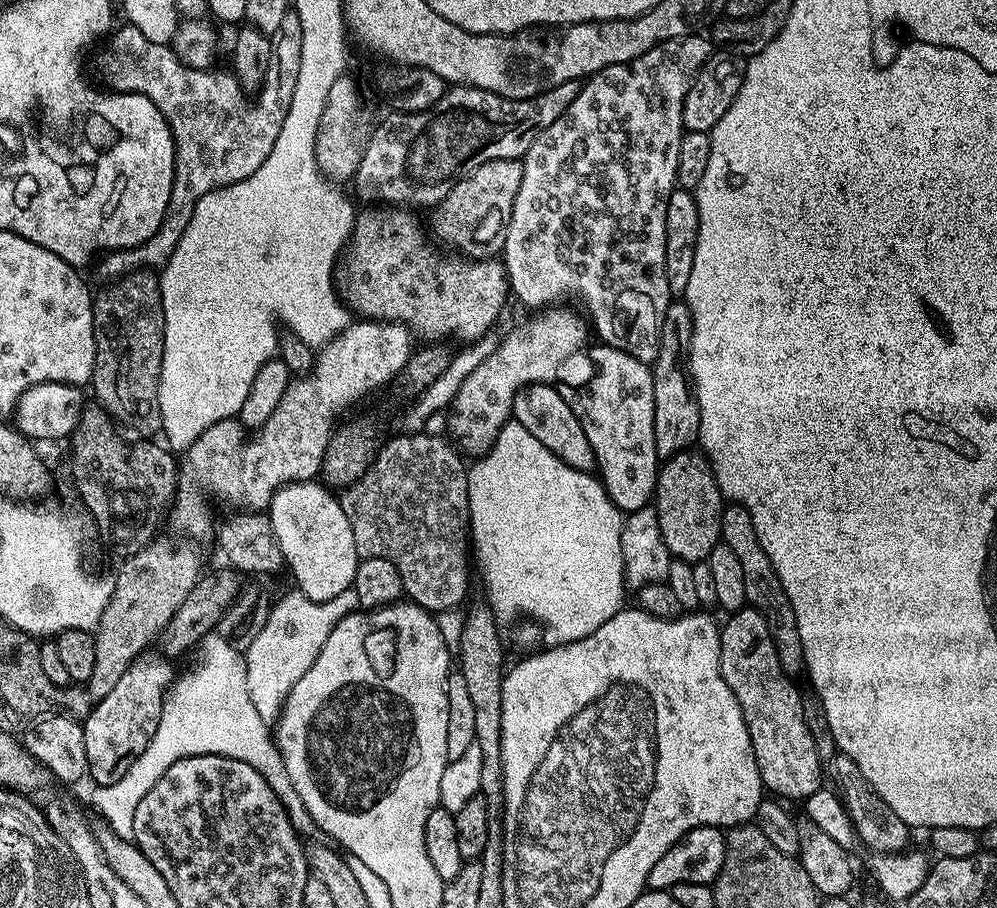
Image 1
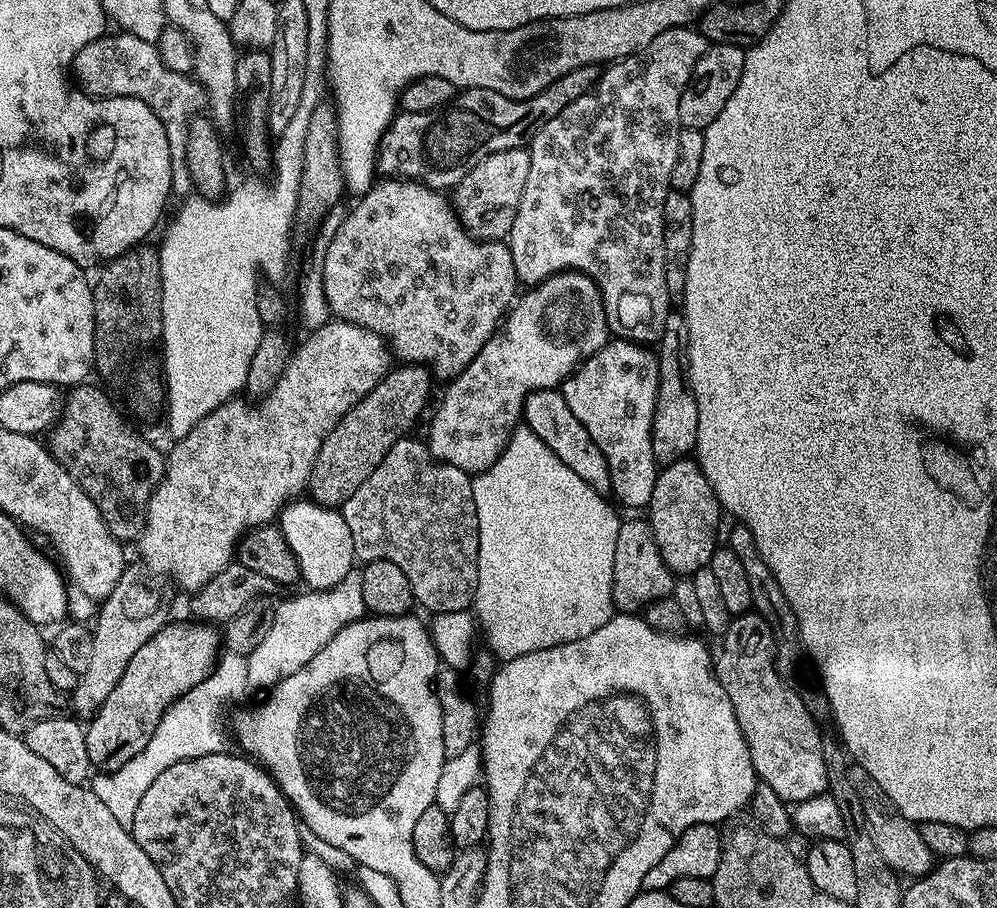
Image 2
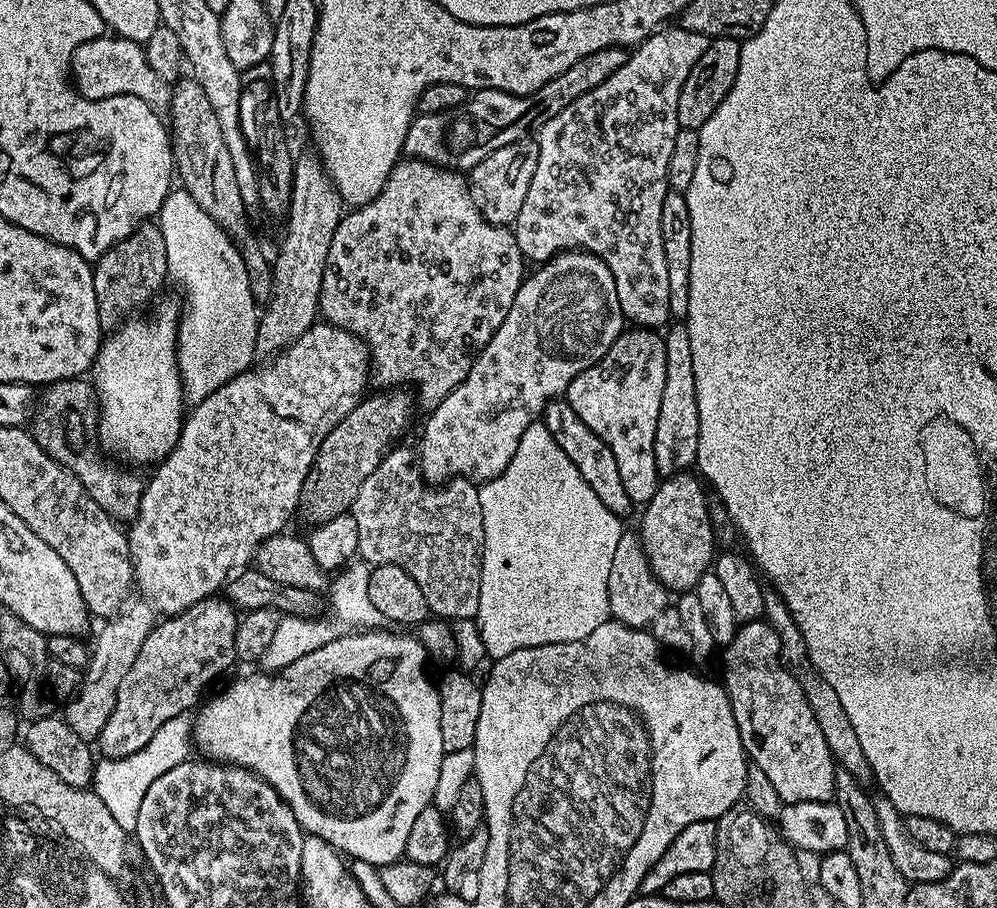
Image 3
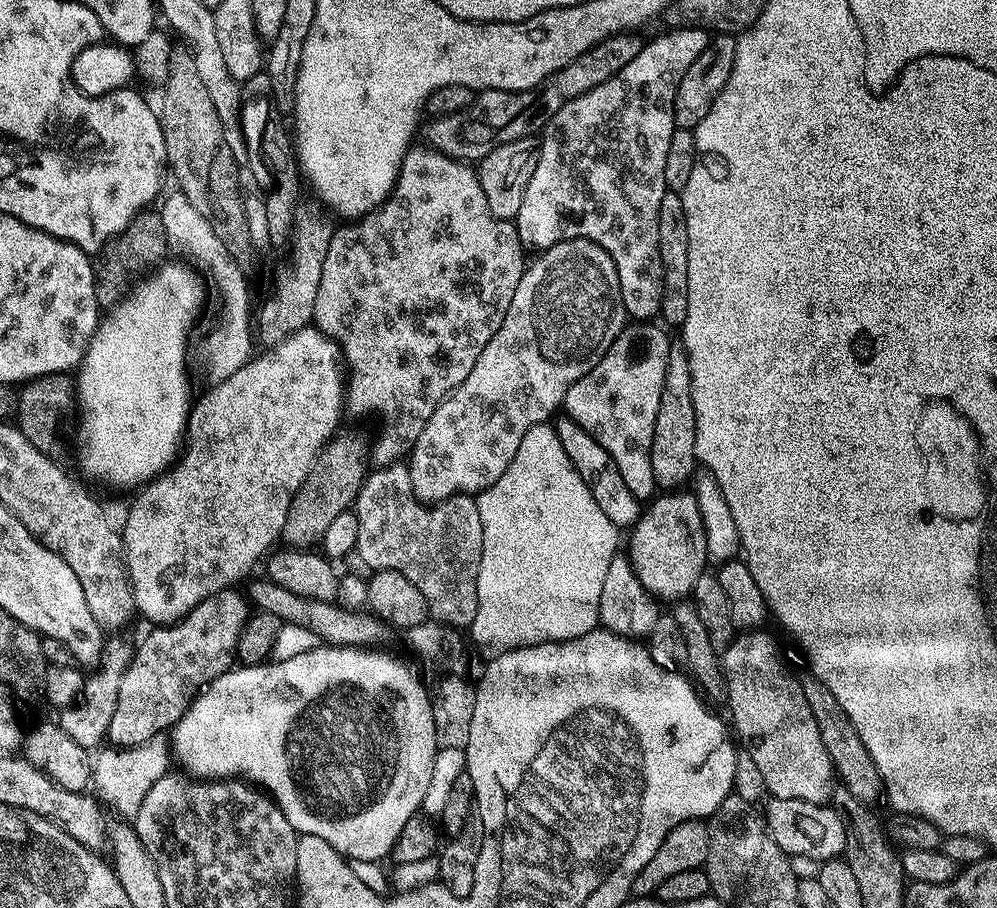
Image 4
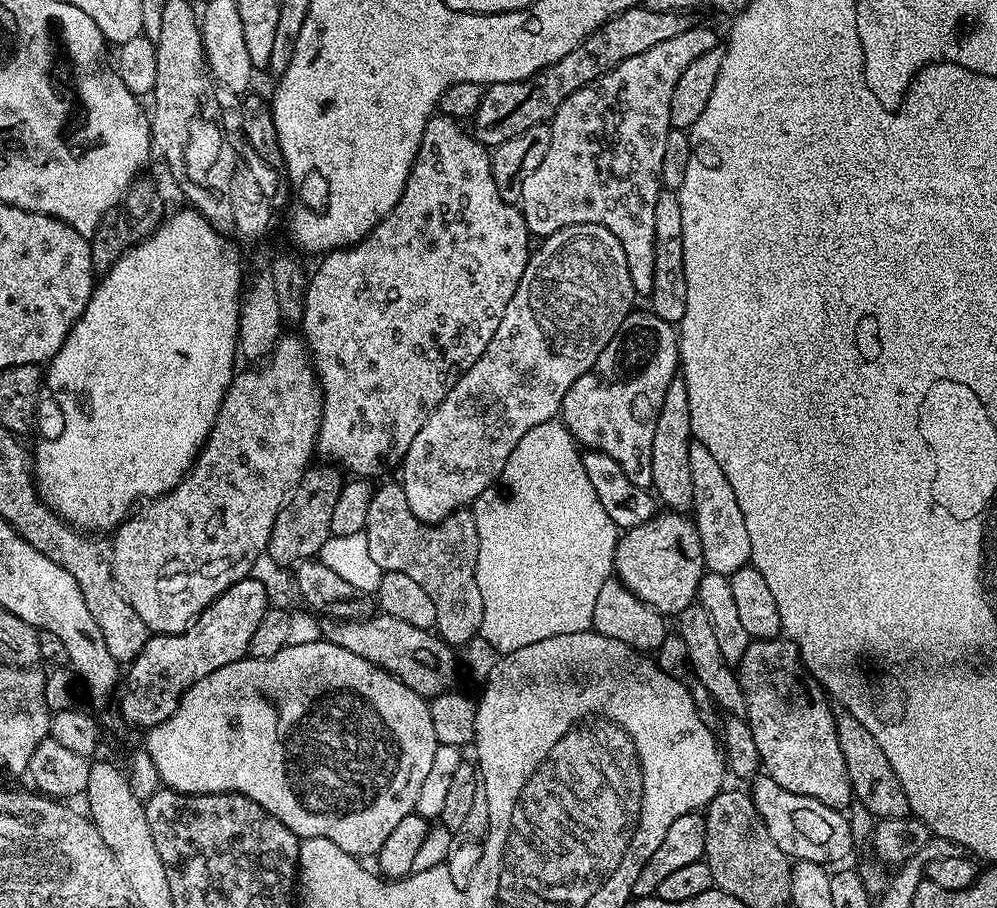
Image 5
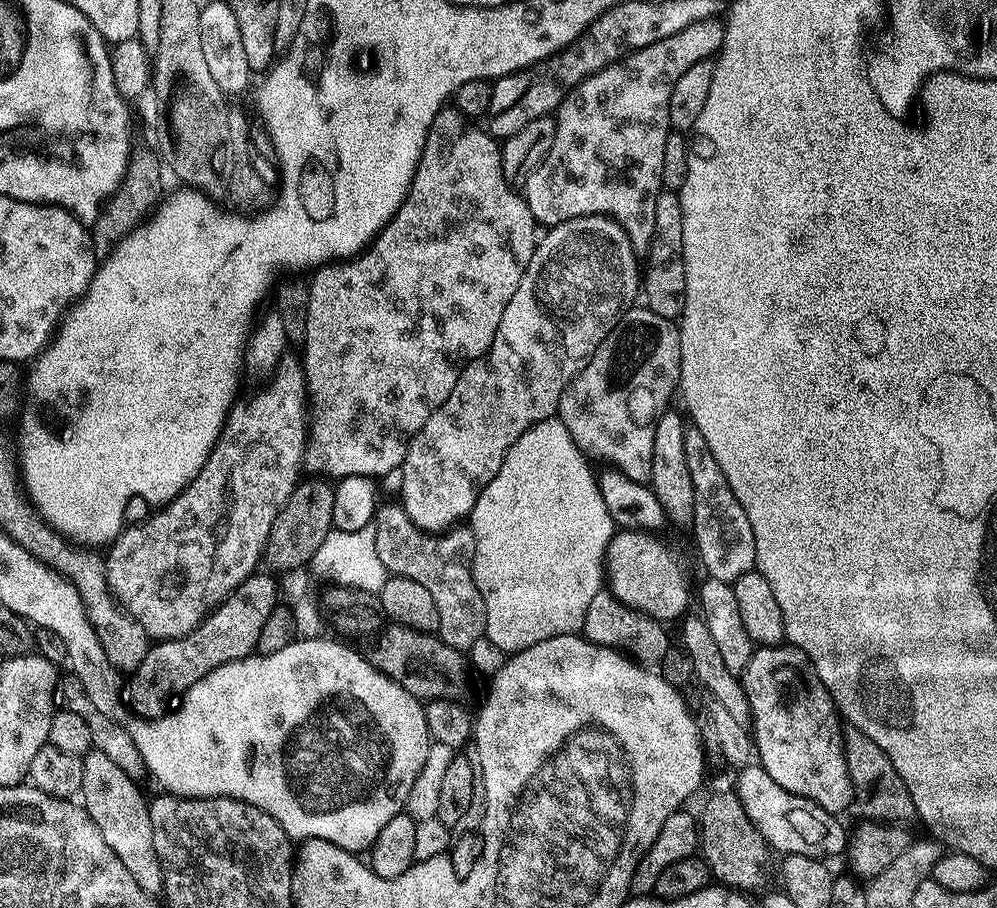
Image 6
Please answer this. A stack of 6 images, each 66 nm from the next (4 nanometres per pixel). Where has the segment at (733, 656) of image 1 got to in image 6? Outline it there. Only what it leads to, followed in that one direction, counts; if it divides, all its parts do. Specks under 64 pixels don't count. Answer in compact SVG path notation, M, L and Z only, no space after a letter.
M787 642L757 647L742 674L742 681L746 698L749 699L749 708L752 710L754 752L766 774L770 774L770 778L774 778L778 786L813 800L827 812L841 814L848 807L853 807L852 778L848 773L848 762L844 753L846 728L834 698L818 678L806 653Z

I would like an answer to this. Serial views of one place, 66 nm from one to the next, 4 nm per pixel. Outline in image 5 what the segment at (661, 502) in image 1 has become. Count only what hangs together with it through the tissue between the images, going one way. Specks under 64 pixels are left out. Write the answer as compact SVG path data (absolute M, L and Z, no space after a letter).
M671 510L657 511L651 520L627 529L617 539L614 557L615 579L624 584L626 590L630 590L630 594L637 596L639 600L651 606L658 613L677 614L684 608L690 607L696 600L696 591L705 571L700 535L695 523L687 515Z

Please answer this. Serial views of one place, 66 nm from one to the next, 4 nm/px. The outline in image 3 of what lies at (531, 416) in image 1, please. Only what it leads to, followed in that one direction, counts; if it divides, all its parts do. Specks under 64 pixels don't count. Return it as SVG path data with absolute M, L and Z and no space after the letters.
M567 399L553 400L544 410L542 423L548 427L548 433L558 442L558 446L562 446L562 450L566 450L566 458L570 458L570 462L574 462L574 466L578 466L578 474L582 474L582 478L586 478L586 486L590 486L590 490L594 490L594 494L598 494L598 498L602 502L602 506L606 506L606 510L610 510L618 517L623 517L624 512L633 511L632 499L630 494L626 494L626 486L622 486L622 474L618 474L618 462L614 462L614 454L610 450L610 446L606 442L602 442L602 438L598 438L598 434L594 434L594 430L590 430L590 426L586 426L586 422L577 418L574 410L568 405Z

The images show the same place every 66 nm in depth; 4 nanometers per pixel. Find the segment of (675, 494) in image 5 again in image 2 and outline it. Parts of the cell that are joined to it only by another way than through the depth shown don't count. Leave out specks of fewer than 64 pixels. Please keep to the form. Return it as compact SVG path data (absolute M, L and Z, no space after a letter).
M669 311L666 326L662 330L658 341L658 394L654 406L652 419L652 449L657 465L673 464L675 460L683 460L693 455L698 438L698 402L692 392L692 385L688 382L688 327L683 311Z

